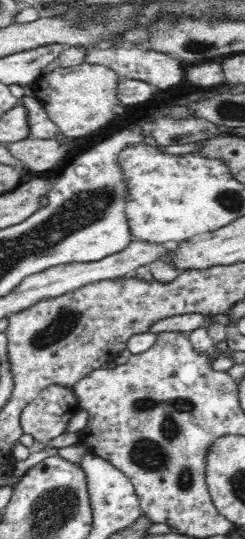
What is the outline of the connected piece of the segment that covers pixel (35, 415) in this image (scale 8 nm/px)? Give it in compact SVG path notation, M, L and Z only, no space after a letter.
M52 384L24 407L20 423L24 433L31 435L37 445L44 445L66 432L70 419L79 409L72 388Z

